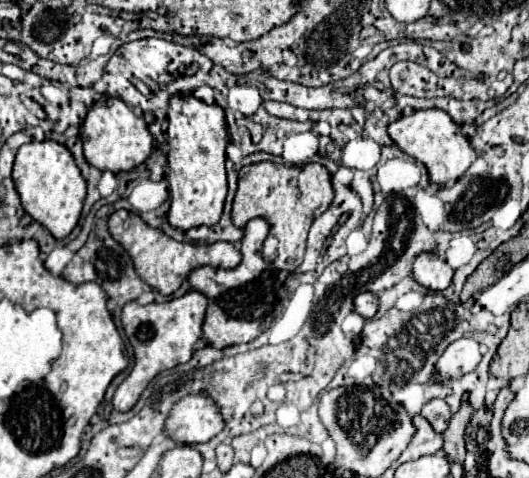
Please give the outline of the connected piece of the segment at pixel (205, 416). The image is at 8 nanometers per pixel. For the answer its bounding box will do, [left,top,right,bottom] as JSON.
[166,393,226,445]

